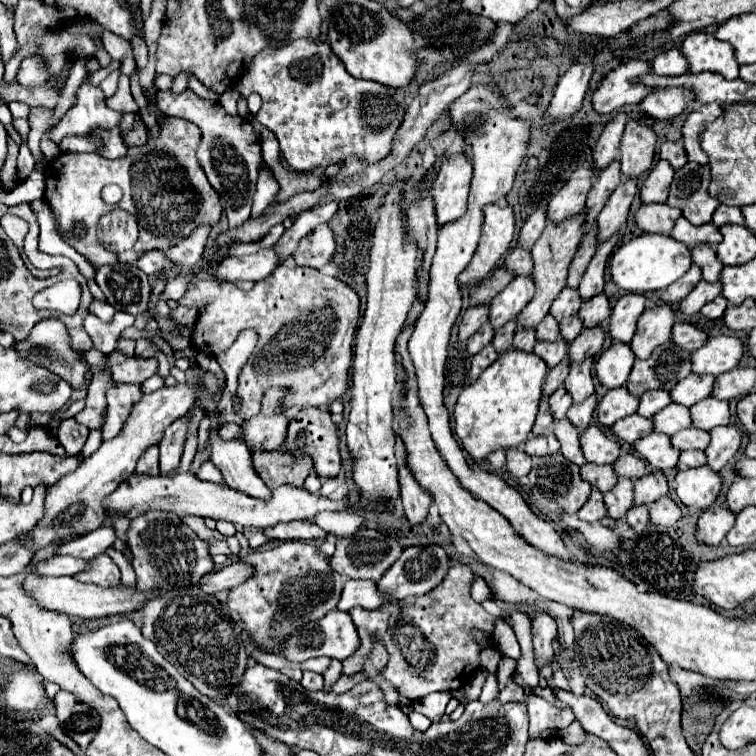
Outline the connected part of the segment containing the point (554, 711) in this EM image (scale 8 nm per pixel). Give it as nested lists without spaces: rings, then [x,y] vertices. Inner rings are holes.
[[[528,695],[526,707],[530,717],[530,729],[528,729],[530,739],[540,739],[540,735],[548,729],[554,729],[554,725],[570,725],[574,721],[572,711],[552,707],[538,695]]]

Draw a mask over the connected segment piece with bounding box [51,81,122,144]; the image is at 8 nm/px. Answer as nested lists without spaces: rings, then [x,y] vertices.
[[[88,81],[80,87],[78,103],[64,115],[51,139],[58,144],[68,135],[92,135],[96,129],[114,129],[120,123],[122,111],[112,111],[104,103],[104,93],[100,87],[92,87]]]

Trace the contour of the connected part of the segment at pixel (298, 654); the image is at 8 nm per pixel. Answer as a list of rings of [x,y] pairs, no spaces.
[[[332,609],[326,617],[318,619],[318,621],[310,621],[302,627],[298,627],[298,633],[292,633],[284,639],[284,645],[276,651],[276,655],[282,655],[288,661],[300,663],[306,661],[310,657],[340,657],[340,661],[348,659],[356,649],[360,647],[360,637],[358,631],[352,623],[352,617],[340,609]]]

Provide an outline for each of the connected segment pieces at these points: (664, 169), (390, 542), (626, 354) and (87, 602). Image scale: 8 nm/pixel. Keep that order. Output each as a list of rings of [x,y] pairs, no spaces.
[[[660,159],[656,163],[656,167],[650,171],[650,175],[646,177],[642,189],[640,189],[640,197],[642,203],[660,203],[668,199],[668,191],[670,191],[670,183],[674,179],[674,167]]]
[[[360,529],[352,537],[336,541],[336,553],[330,557],[330,561],[332,561],[332,569],[336,569],[338,573],[342,573],[342,575],[346,575],[350,579],[380,581],[382,575],[402,555],[402,551],[404,551],[404,547],[400,545],[398,537],[384,535],[384,533],[376,531],[376,529]]]
[[[612,343],[596,361],[596,375],[600,379],[602,385],[606,385],[608,389],[616,389],[622,387],[632,371],[636,355],[632,353],[628,343]]]
[[[26,577],[22,583],[22,589],[46,611],[56,611],[62,615],[74,615],[82,619],[98,619],[106,615],[124,615],[130,611],[138,611],[152,593],[140,593],[138,589],[126,589],[126,587],[116,587],[116,589],[102,589],[98,585],[90,583],[80,583],[74,577]]]

